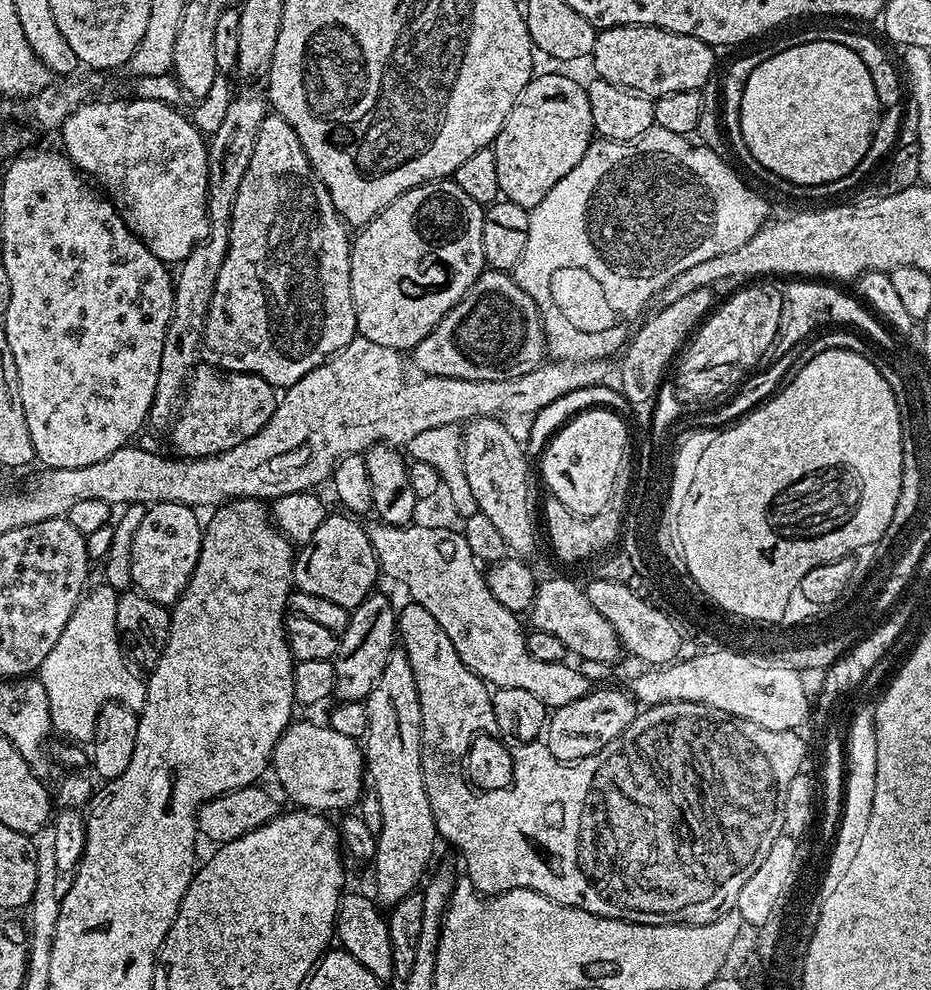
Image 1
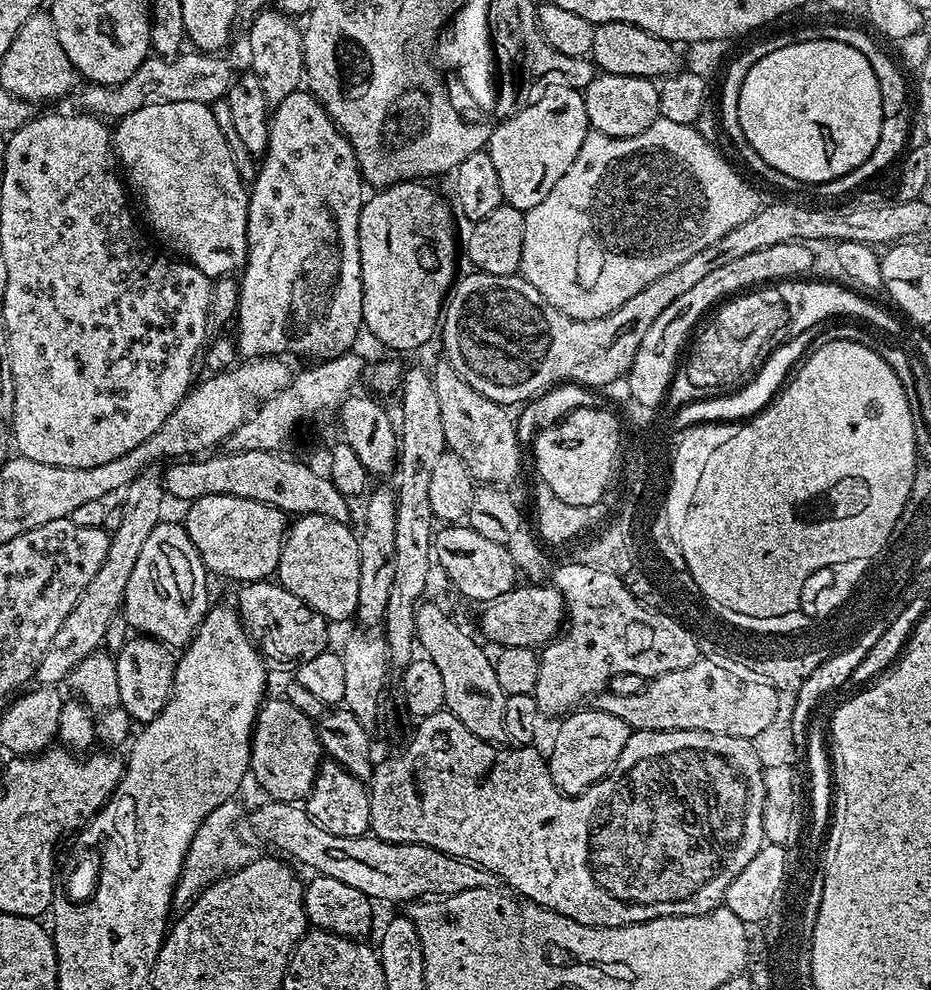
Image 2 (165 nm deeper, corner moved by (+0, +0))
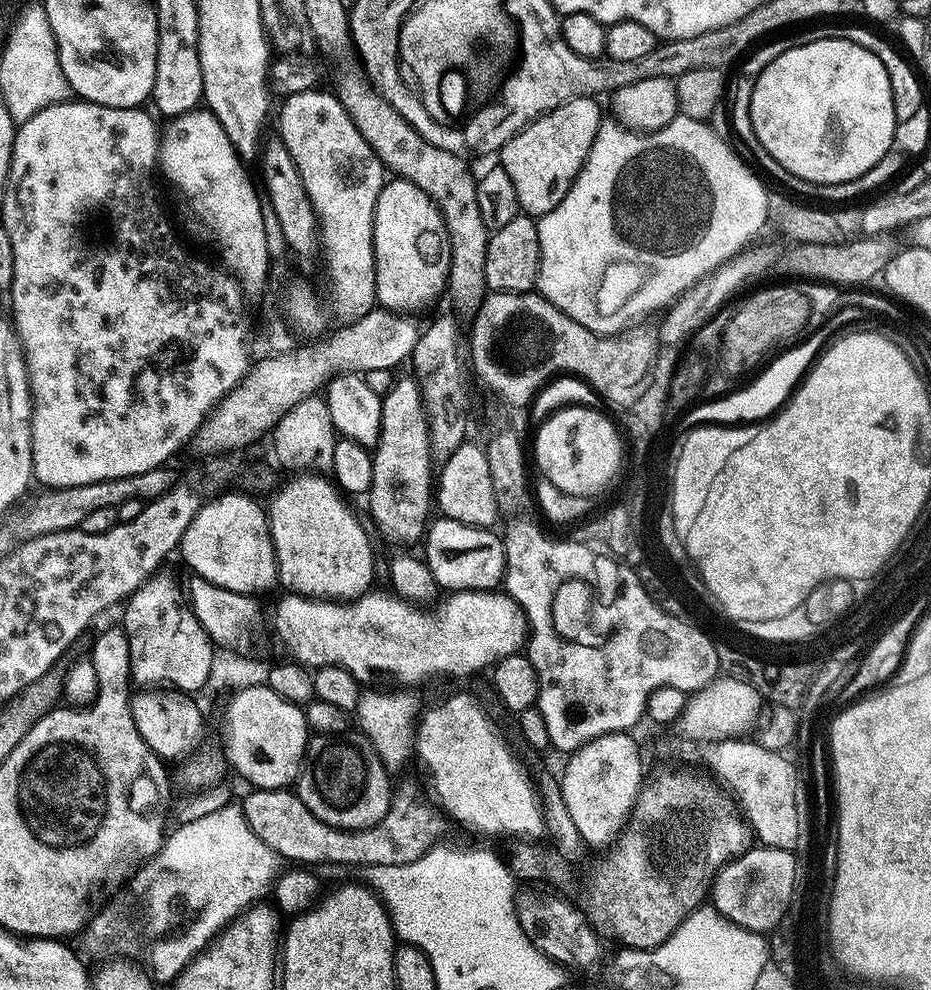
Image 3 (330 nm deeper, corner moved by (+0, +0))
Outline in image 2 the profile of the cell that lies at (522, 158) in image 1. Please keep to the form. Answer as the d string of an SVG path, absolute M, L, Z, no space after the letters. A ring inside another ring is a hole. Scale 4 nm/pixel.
M552 88L546 94L518 112L511 113L497 128L491 129L486 145L490 162L494 162L494 170L498 174L498 182L502 186L504 203L519 212L528 213L554 186L558 186L558 178L570 170L574 158L578 158L578 150L582 150L582 142L588 137L590 125L586 118L584 94L581 89Z

